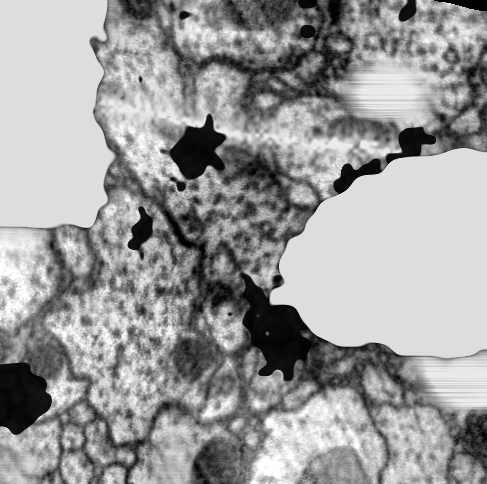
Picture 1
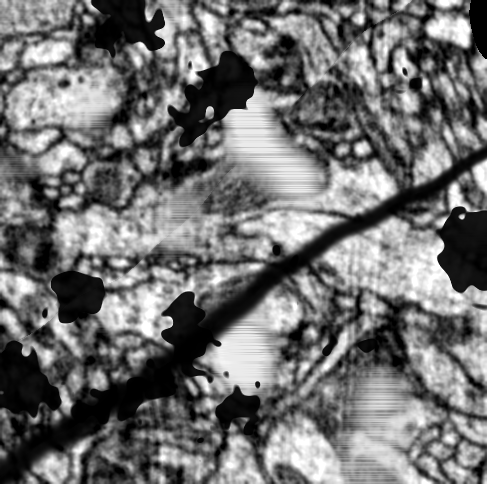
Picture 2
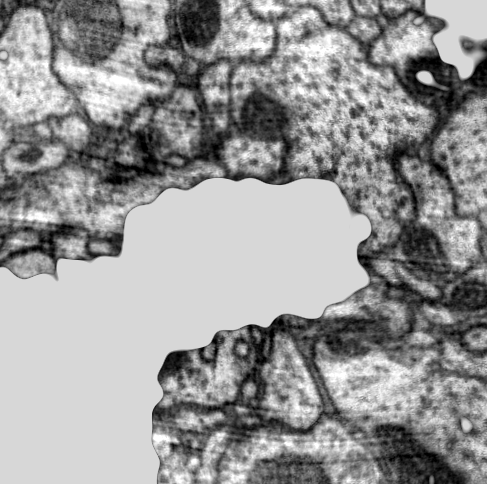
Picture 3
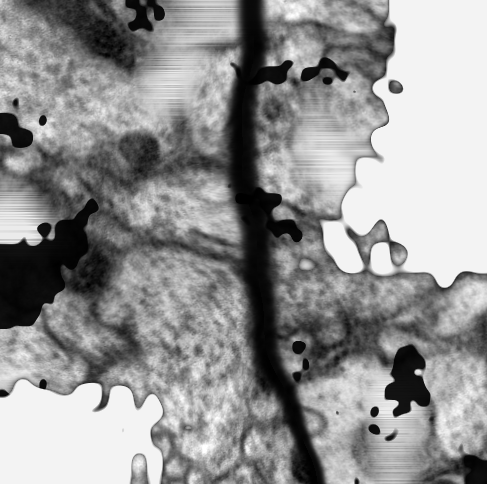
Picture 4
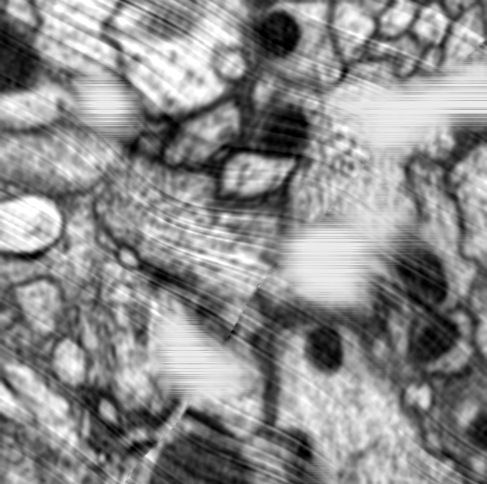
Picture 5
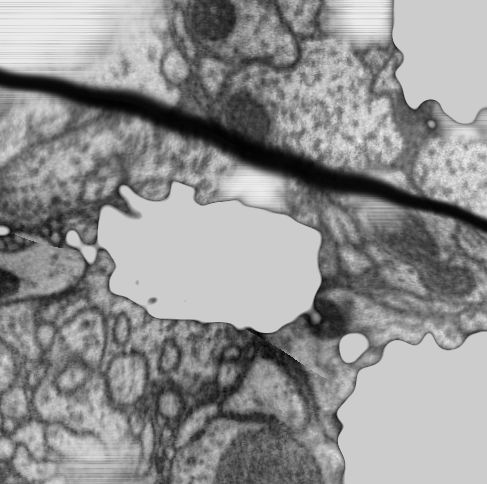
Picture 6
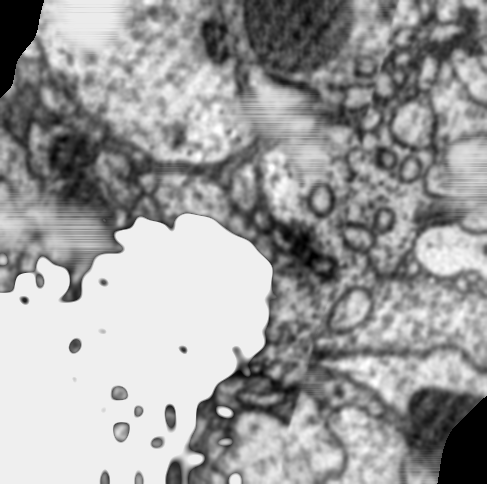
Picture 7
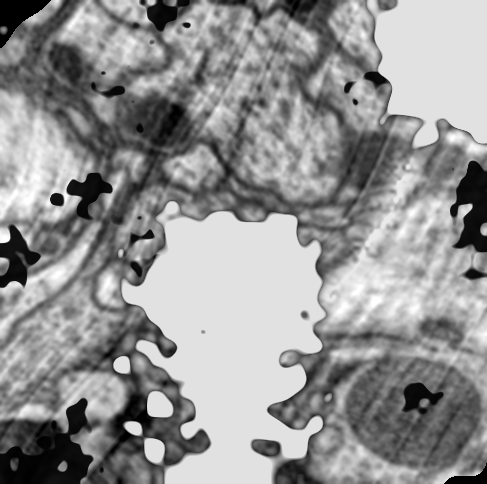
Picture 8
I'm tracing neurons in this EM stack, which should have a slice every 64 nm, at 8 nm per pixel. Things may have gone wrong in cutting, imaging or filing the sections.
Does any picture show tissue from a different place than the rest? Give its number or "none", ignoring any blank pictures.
2

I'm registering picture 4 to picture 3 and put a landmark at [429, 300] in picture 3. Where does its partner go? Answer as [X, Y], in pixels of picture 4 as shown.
[75, 199]

